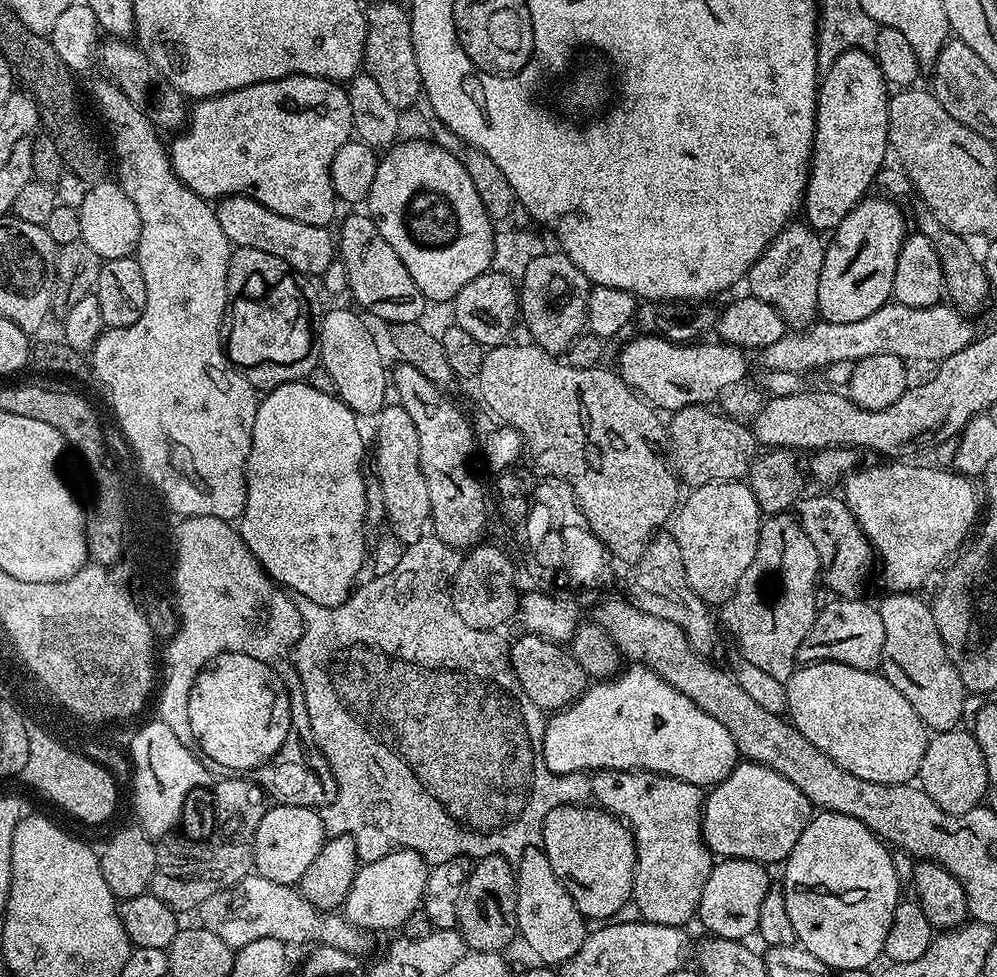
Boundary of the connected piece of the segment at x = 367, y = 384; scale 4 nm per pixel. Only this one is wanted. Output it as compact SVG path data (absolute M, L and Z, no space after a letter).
M332 308L328 313L321 315L318 320L318 347L320 349L319 363L328 371L330 378L334 378L336 395L350 411L356 413L357 417L375 417L376 413L384 407L386 397L390 392L390 376L386 371L386 365L378 358L377 347L366 330L363 315L359 311L351 312L348 308Z

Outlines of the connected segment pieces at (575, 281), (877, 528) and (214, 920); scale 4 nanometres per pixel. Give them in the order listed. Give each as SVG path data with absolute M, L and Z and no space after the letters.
M550 250L538 256L526 266L526 272L518 282L520 297L520 320L525 324L529 339L548 353L558 356L567 351L574 338L583 333L585 327L586 301L589 297L591 281L573 264L573 260L558 250Z
M876 462L873 468L861 467L843 481L843 500L854 514L858 526L872 544L878 564L884 567L884 584L889 593L915 593L936 571L948 555L959 553L969 539L968 531L976 520L978 488L967 475L944 468L915 468L912 462Z
M255 875L242 878L242 882L238 882L232 888L222 890L218 894L210 894L210 898L206 898L206 902L199 904L199 912L199 923L206 930L218 934L218 938L222 938L222 942L229 944L234 950L246 946L258 938L278 938L289 946L304 944L307 940L316 940L312 942L320 946L329 944L338 950L346 950L352 956L360 956L367 950L368 940L370 940L369 933L355 928L354 925L344 919L343 915L325 914L320 909L314 908L307 903L300 891L290 890L287 884L275 884L269 880L260 880L258 882Z

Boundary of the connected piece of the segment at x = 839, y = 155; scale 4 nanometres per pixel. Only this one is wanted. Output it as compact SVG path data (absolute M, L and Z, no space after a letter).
M862 48L846 50L842 54L838 54L834 66L830 66L830 70L823 73L816 93L816 129L814 130L814 142L812 143L812 159L808 170L808 185L804 191L804 203L802 205L802 216L808 227L816 229L816 231L821 234L831 233L840 225L842 218L846 218L846 214L850 214L850 210L854 210L854 206L858 206L858 202L869 195L870 189L876 184L876 176L879 174L880 169L885 167L887 161L884 159L889 159L890 156L890 145L888 142L889 95L890 85L888 81L885 80L882 70L878 70L878 62L873 58L871 51Z

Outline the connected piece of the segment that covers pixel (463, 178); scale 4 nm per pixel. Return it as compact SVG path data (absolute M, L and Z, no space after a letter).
M400 140L391 145L379 161L374 186L370 186L366 201L367 215L378 226L382 238L394 246L394 254L398 254L406 270L410 270L410 278L414 278L418 290L422 290L425 301L455 300L466 282L474 282L474 278L493 267L496 236L494 221L486 214L478 190L474 190L474 182L470 182L470 174L466 174L463 159L429 140Z

